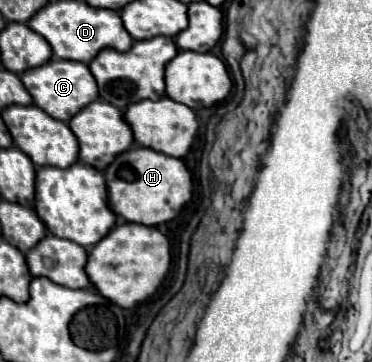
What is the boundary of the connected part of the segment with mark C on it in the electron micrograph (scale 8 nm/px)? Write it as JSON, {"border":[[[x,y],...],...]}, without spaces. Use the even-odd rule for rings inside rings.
{"border":[[[52,58],[44,66],[26,70],[20,78],[26,90],[32,94],[34,104],[48,112],[52,118],[62,122],[70,122],[72,116],[76,116],[84,106],[96,100],[96,80],[92,78],[92,74],[88,74],[88,66],[82,62]]]}

